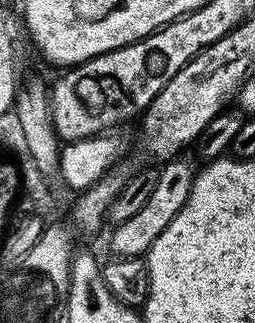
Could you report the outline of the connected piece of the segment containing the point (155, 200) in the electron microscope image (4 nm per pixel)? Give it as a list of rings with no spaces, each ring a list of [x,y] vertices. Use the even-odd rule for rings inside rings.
[[[179,155],[167,160],[161,167],[163,168],[158,169],[155,174],[152,193],[149,194],[143,208],[134,213],[128,221],[113,226],[114,231],[108,241],[113,256],[133,259],[143,256],[151,247],[152,241],[168,227],[173,217],[176,217],[176,213],[183,208],[191,191],[191,185],[194,184],[196,166],[194,167],[186,155]]]

